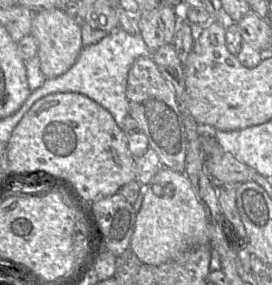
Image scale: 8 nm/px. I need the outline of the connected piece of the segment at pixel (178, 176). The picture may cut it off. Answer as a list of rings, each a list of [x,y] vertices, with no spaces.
[[[162,167],[148,184],[141,209],[136,215],[135,228],[129,249],[141,262],[158,266],[174,259],[189,248],[209,244],[209,242],[210,234],[205,210],[197,199],[187,175]]]

